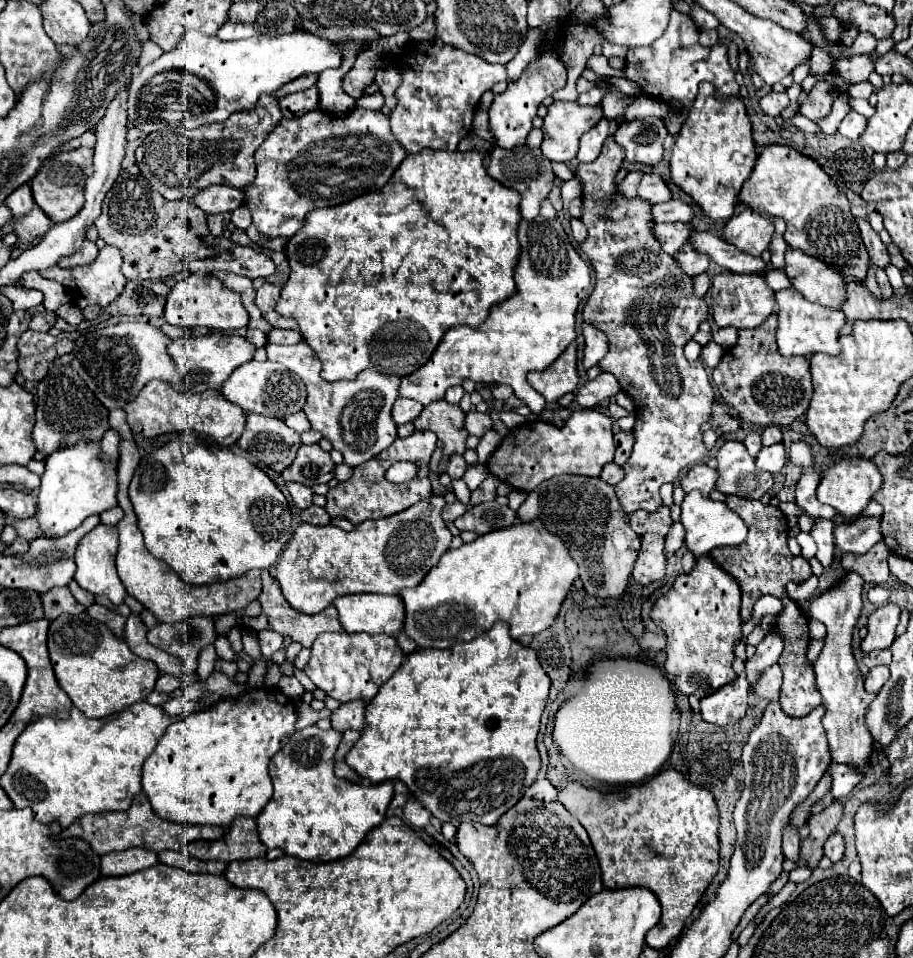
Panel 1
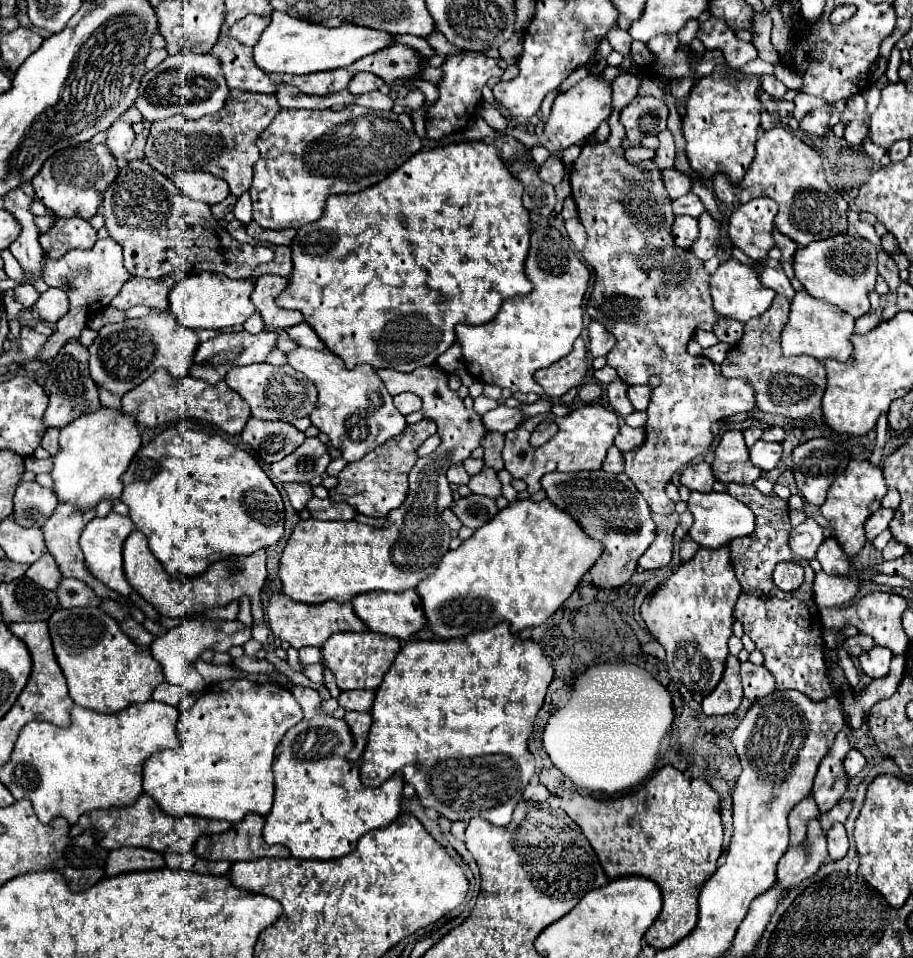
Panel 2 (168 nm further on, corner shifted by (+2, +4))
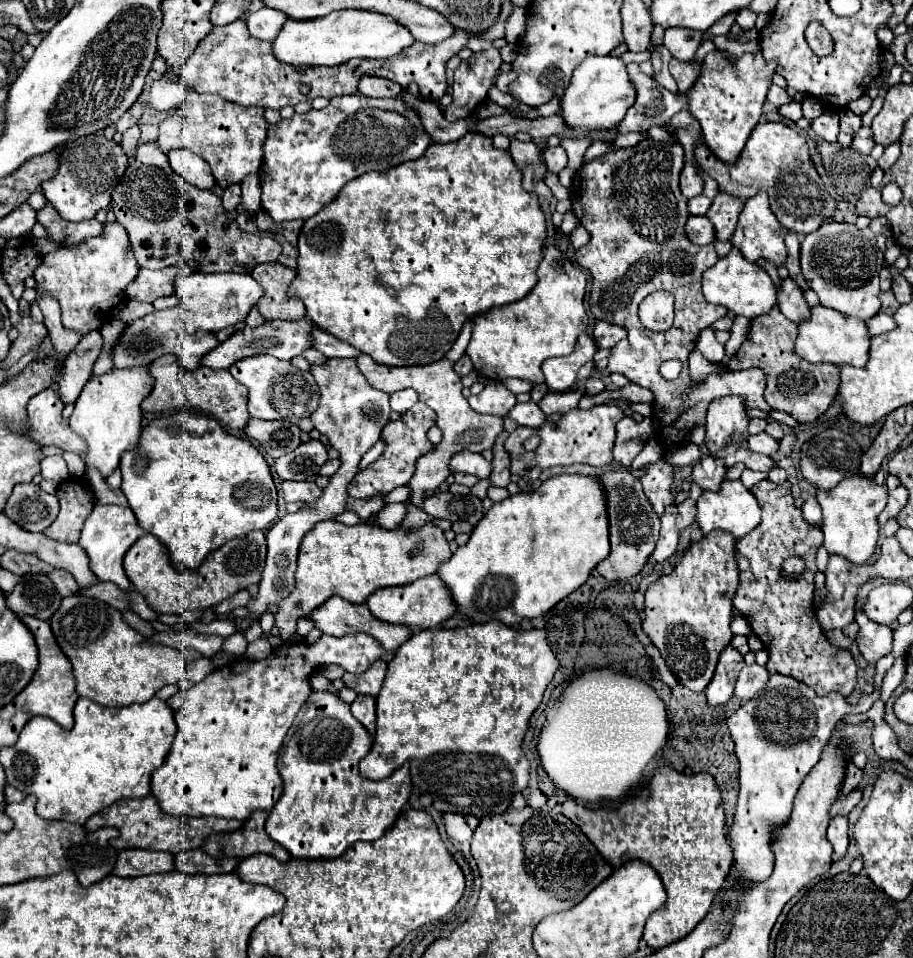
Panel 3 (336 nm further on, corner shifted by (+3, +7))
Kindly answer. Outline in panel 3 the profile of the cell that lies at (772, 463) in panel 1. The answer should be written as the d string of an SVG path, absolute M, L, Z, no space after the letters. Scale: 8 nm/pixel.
M758 433L758 435L750 435L748 437L748 449L754 453L764 453L768 457L774 457L778 451L778 441L772 439L766 433Z

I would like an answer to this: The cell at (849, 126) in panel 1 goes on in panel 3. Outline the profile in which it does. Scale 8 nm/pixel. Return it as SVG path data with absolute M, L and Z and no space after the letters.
M860 127L860 129L854 133L854 139L852 139L852 147L854 147L858 153L870 155L870 151L872 151L872 147L874 147L872 129L870 129L870 127Z

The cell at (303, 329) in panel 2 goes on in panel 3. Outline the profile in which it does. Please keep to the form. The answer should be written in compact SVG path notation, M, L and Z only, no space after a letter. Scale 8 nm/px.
M318 327L316 331L312 331L312 347L326 357L354 357L356 359L360 355L358 349L350 347L346 341L340 341Z

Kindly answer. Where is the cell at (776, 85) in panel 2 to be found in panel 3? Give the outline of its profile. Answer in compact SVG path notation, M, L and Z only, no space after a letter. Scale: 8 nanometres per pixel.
M772 85L770 91L768 91L768 101L778 107L778 105L784 105L784 103L788 103L788 101L792 101L792 99L790 99L790 95L788 95L786 89L782 89L782 87L778 87L778 85Z

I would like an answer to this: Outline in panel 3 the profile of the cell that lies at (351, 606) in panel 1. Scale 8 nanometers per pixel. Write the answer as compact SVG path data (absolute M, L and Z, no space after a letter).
M430 575L424 579L418 579L416 583L410 583L408 587L388 587L376 591L376 595L370 595L368 599L370 613L386 623L392 625L406 625L410 629L432 629L438 627L444 619L448 619L456 609L452 605L452 597L446 589L446 585L438 579L438 575Z

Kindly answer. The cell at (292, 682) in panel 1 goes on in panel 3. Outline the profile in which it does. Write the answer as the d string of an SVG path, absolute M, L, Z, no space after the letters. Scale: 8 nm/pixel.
M312 691L302 709L298 711L292 727L286 733L286 741L280 757L278 757L278 771L284 781L284 791L270 811L266 819L266 833L270 839L280 843L288 853L296 859L334 859L340 857L352 843L356 841L376 841L388 831L402 807L408 801L412 783L408 765L402 765L384 781L368 781L360 777L358 763L368 755L372 745L372 737L368 731L352 717L350 705L342 703L338 695L328 691L318 693Z

